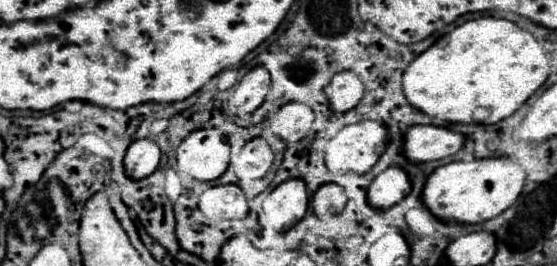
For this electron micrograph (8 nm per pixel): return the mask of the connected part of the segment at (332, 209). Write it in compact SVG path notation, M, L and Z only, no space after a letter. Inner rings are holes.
M324 183L318 187L318 191L312 193L312 209L316 215L328 215L328 213L340 213L346 205L346 193L336 183Z

